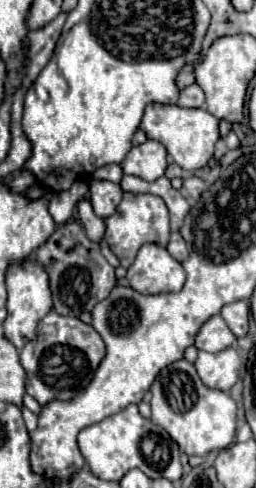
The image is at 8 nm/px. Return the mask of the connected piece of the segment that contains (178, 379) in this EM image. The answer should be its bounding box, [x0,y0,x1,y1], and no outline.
[150,359,236,455]

